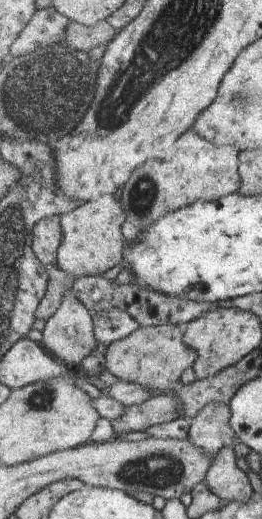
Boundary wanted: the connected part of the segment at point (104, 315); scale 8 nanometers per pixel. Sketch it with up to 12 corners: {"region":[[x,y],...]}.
{"region":[[95,311],[98,342],[111,345],[141,327],[128,311]]}

